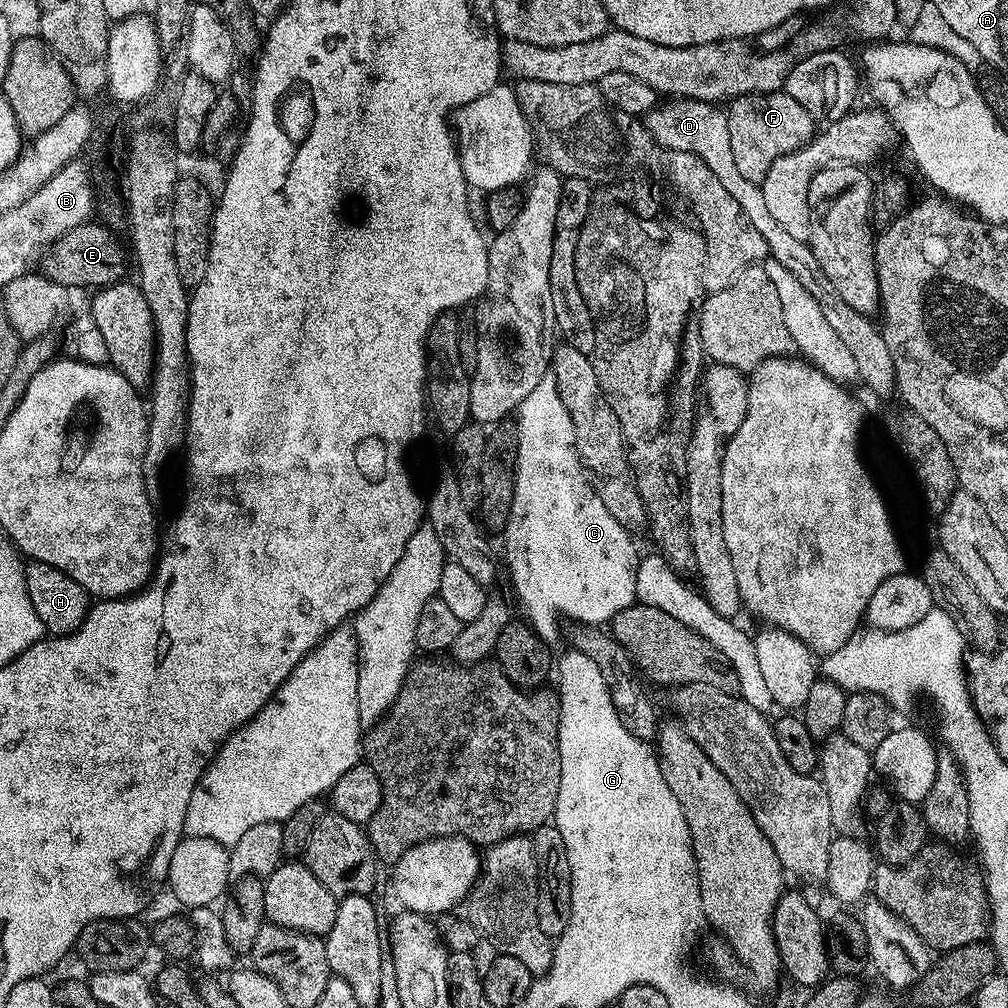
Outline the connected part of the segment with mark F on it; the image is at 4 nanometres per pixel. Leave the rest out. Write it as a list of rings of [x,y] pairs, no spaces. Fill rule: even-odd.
[[[783,90],[737,96],[727,105],[726,111],[734,163],[747,180],[759,185],[764,181],[766,170],[770,170],[776,159],[806,146],[818,131],[817,117],[811,116],[802,107],[802,102],[794,102],[794,98],[790,98],[790,94]]]

